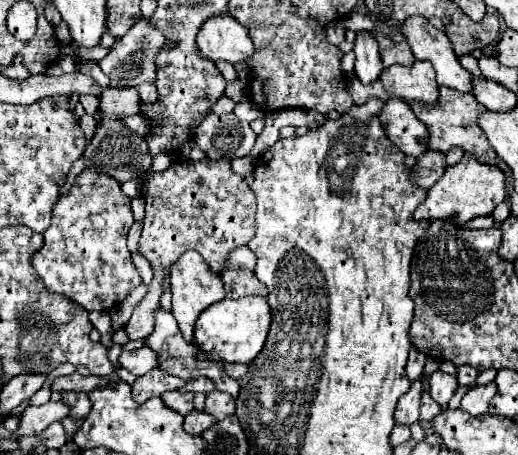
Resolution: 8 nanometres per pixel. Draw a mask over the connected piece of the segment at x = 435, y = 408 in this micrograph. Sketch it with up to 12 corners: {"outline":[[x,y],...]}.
{"outline":[[428,377],[424,379],[420,417],[432,419],[442,411],[434,399],[428,395]]}

